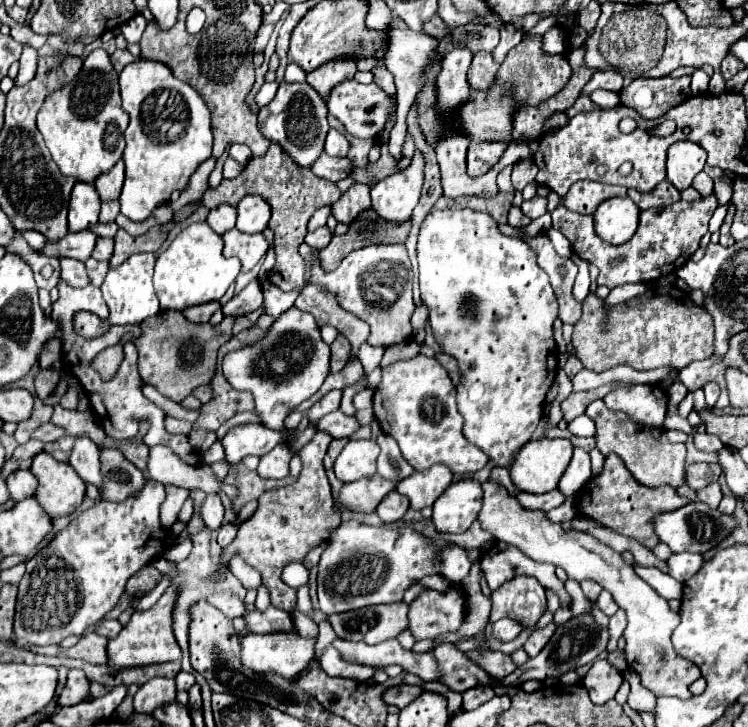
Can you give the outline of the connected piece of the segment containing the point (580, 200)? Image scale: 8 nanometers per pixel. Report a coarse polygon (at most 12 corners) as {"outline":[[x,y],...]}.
{"outline":[[576,181],[562,203],[574,213],[594,213],[626,187]]}

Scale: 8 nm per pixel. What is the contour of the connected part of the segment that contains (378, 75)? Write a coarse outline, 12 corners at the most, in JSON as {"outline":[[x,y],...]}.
{"outline":[[384,67],[372,69],[374,83],[394,95],[394,79]]}

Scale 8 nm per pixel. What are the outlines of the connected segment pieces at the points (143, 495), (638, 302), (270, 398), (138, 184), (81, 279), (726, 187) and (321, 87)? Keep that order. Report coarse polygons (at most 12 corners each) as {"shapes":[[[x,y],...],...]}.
{"shapes":[[[164,485],[100,499],[30,557],[16,637],[58,645],[176,539]],[[678,287],[604,309],[572,345],[584,369],[712,357],[712,317]],[[290,307],[224,377],[270,429],[324,383],[330,347]],[[168,65],[120,73],[122,213],[144,221],[212,155],[210,111]],[[60,259],[62,279],[70,287],[90,283],[82,261]],[[722,177],[714,179],[714,193],[719,205],[729,202],[732,184]],[[336,59],[306,81],[326,99],[336,83],[352,79],[356,63]]]}

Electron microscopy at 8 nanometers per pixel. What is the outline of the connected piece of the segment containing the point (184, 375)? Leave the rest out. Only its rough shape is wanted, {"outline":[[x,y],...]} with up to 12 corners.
{"outline":[[232,317],[140,323],[138,373],[180,403],[216,371]]}

